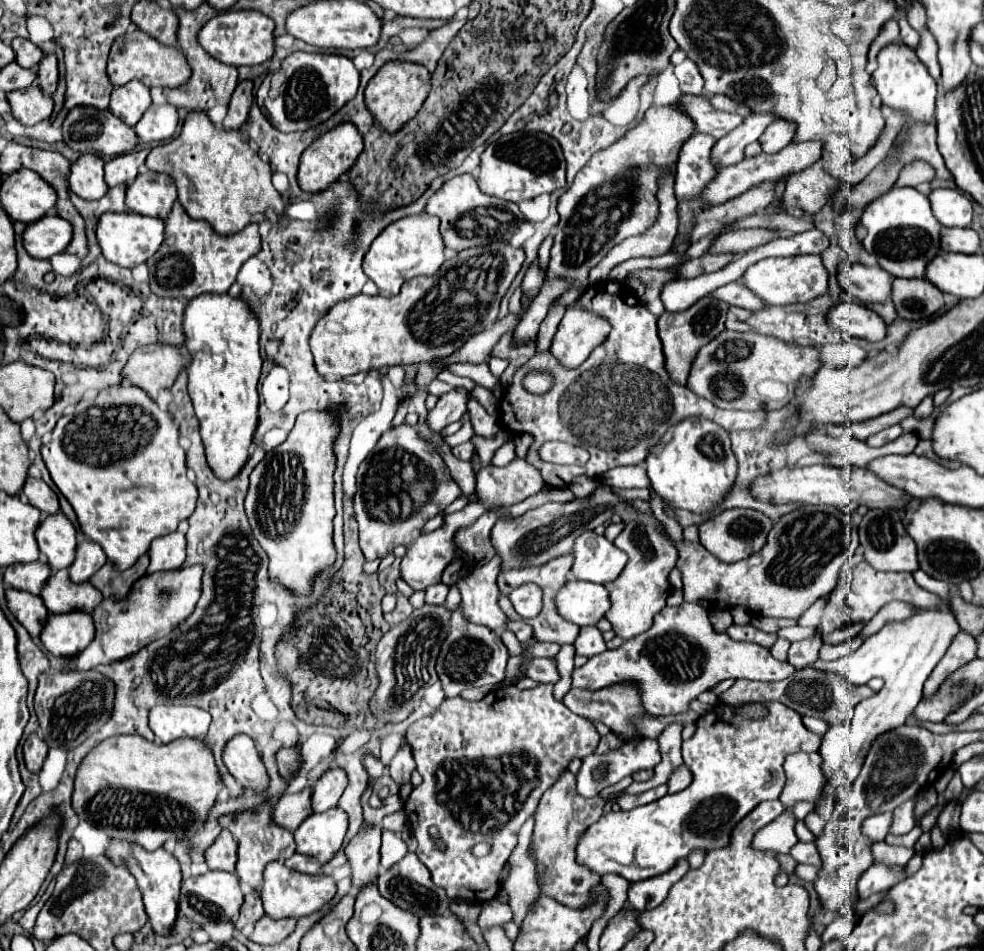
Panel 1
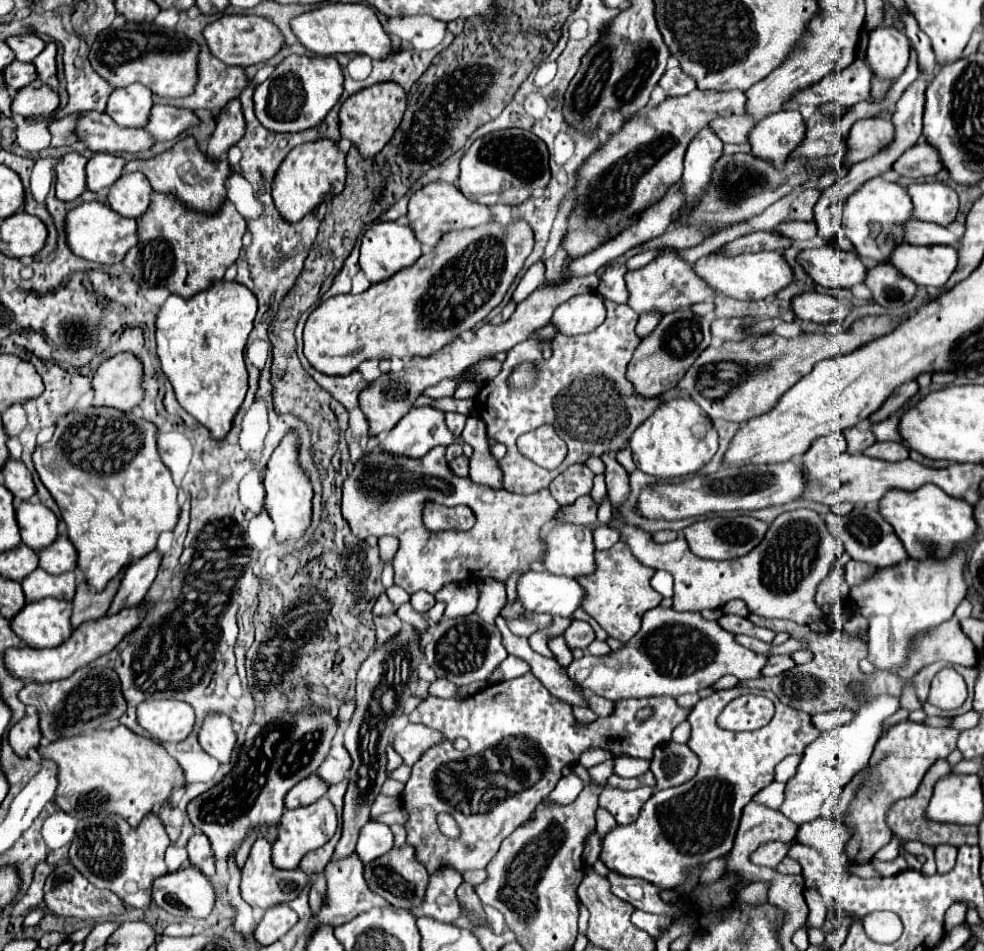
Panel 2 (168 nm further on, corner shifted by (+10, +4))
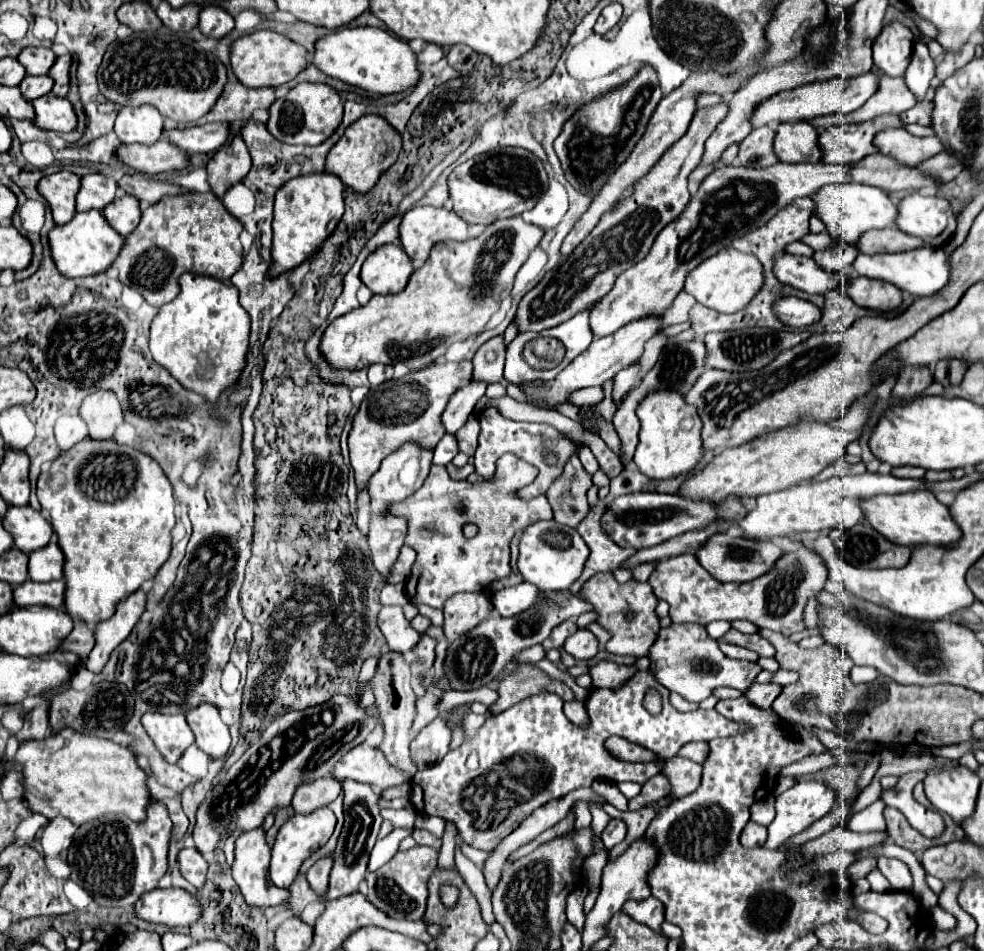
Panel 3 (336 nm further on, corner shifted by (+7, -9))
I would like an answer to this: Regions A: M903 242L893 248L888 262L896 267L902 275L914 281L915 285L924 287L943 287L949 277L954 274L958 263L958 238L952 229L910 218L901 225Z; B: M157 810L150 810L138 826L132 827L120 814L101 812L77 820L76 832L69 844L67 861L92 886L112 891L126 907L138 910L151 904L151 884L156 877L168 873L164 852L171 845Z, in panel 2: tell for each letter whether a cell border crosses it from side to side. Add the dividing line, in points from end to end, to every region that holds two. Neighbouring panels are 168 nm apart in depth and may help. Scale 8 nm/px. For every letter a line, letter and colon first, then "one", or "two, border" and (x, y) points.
A: two, border (904, 241), (912, 244), (949, 244), (955, 247)
B: one

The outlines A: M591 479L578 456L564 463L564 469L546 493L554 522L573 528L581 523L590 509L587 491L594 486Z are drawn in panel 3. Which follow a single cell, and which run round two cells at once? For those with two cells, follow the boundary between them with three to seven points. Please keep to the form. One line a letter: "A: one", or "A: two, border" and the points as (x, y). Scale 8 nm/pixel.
A: one

